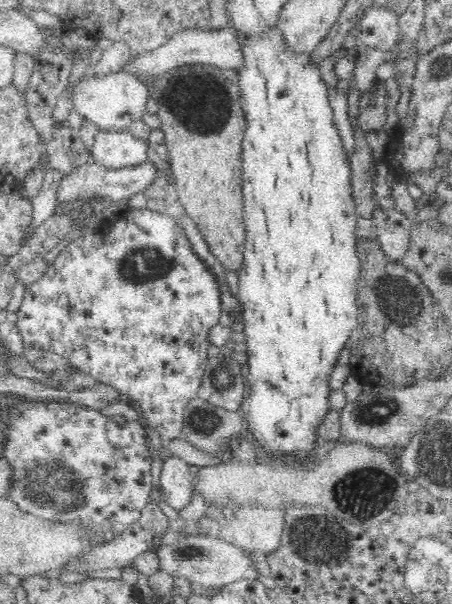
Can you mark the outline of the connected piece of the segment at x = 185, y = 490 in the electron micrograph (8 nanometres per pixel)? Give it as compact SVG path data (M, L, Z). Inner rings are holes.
M170 455L162 458L161 477L159 483L162 493L167 497L167 503L176 511L181 511L189 505L192 496L189 465L179 457Z

